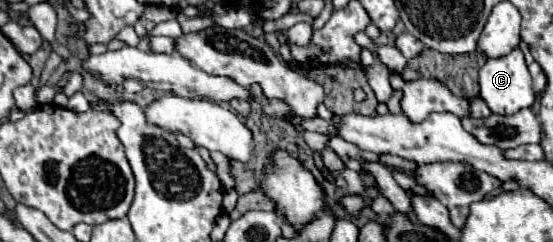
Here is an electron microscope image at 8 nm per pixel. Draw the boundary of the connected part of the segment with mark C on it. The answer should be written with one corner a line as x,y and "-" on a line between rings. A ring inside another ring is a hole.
514,48
510,54
502,58
488,60
480,68
480,98
488,104
488,108
494,114
502,114
502,116
512,116
514,112
522,108
530,108
534,104
536,96
532,90
532,78
530,78
530,72
526,68
520,48

